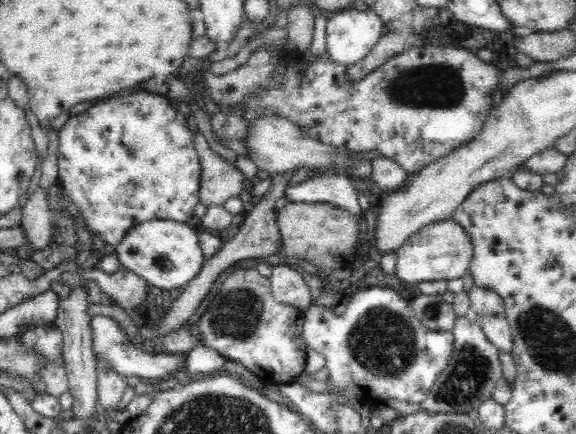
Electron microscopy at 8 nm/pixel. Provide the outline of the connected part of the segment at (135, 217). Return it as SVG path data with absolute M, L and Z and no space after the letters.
M141 89L127 96L109 97L108 95L108 98L98 99L88 110L70 116L66 124L62 126L58 133L59 185L72 197L74 204L79 208L82 218L85 220L87 228L100 236L104 243L116 247L119 240L122 240L122 236L132 226L147 220L173 220L174 222L185 223L188 218L192 218L192 208L199 203L199 173L201 171L194 145L194 135L188 128L187 119L179 109L174 108L167 96Z

